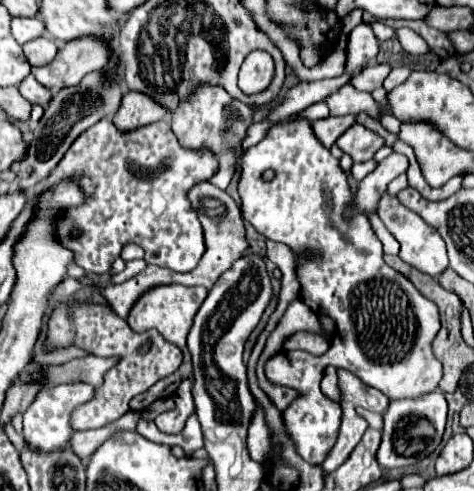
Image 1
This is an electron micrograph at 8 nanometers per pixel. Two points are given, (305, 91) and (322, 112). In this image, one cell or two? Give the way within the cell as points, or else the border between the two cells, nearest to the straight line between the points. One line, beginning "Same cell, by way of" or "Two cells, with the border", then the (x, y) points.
Two cells, with the border (297, 117), (298, 114), (301, 114), (304, 110), (307, 110), (310, 106), (316, 105), (318, 104), (318, 102), (326, 101)

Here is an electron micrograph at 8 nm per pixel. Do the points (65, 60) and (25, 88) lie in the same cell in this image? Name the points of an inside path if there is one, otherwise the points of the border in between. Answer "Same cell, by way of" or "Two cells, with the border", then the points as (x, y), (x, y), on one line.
Two cells, with the border (31, 73), (34, 74), (36, 80), (40, 82), (42, 86), (45, 86), (46, 88), (48, 88), (48, 90), (54, 92)

